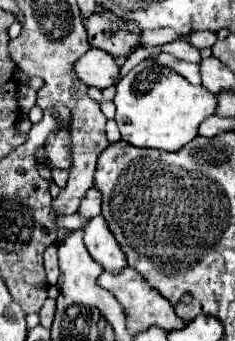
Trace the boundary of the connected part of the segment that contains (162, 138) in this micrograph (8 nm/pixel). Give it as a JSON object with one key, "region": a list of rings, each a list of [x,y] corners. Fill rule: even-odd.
{"region":[[[148,58],[122,76],[116,88],[114,120],[122,140],[138,148],[178,152],[198,136],[198,126],[216,112],[216,96],[212,92],[204,86],[192,86],[184,76]]]}

